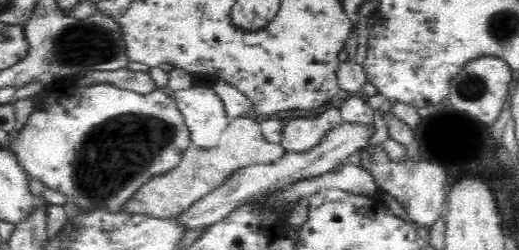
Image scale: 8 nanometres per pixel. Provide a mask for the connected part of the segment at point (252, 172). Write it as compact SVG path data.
M343 121L338 127L331 129L326 134L326 137L319 141L319 145L315 145L315 147L311 147L307 151L286 152L277 161L250 165L234 171L223 182L221 187L212 190L208 195L199 199L197 203L193 203L193 206L187 208L187 211L176 215L174 220L182 223L187 230L220 222L221 219L225 219L232 211L235 211L235 208L241 207L241 205L245 205L249 201L255 201L255 199L285 189L287 185L299 180L323 175L323 173L331 171L335 165L343 163L347 157L358 149L365 149L366 143L373 135L374 130L373 124L369 126Z

